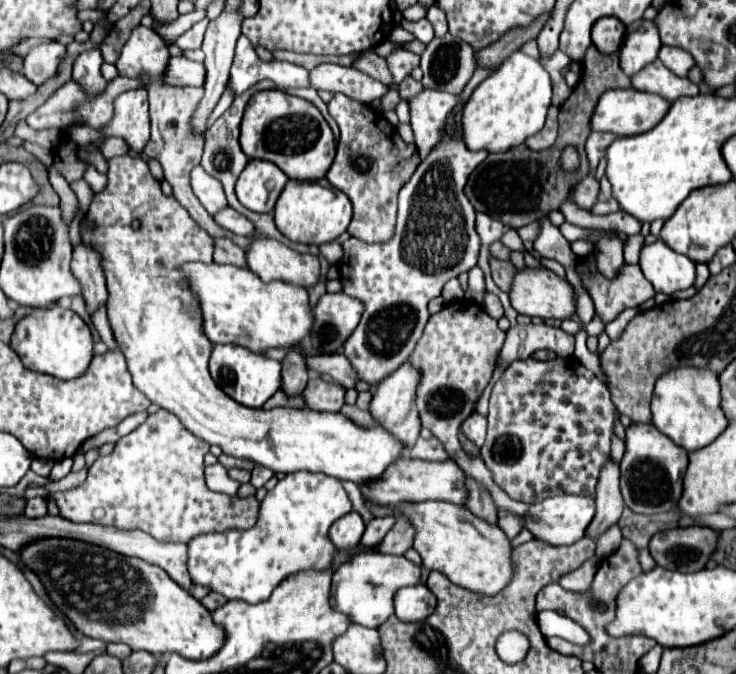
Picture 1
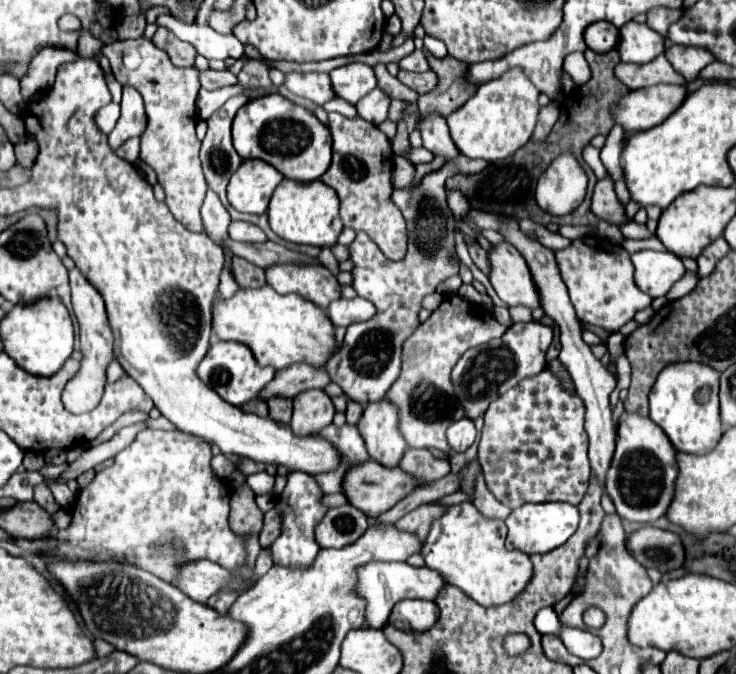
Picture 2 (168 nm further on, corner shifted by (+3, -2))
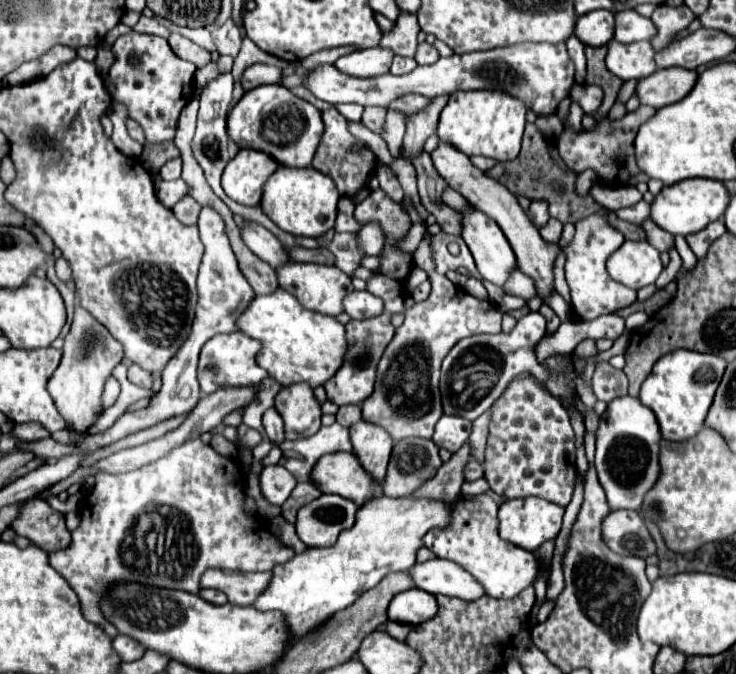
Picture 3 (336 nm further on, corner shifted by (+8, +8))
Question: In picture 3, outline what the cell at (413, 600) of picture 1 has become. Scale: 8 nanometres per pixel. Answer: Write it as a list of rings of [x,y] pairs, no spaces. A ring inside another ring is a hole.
[[[411,588],[399,592],[389,604],[389,620],[401,624],[421,624],[437,614],[437,600],[433,594]]]

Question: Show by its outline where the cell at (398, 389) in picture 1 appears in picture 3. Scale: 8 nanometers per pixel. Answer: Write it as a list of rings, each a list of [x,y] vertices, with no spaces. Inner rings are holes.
[[[359,420],[349,430],[355,456],[361,464],[365,464],[365,470],[369,470],[381,482],[393,450],[393,438],[387,430],[367,420]]]

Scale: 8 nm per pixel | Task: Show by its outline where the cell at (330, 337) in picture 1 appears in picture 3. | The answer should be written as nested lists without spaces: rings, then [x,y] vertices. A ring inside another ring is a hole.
[[[353,290],[343,298],[343,310],[353,320],[363,320],[363,318],[373,318],[381,314],[383,302],[381,298],[369,294],[367,290]]]

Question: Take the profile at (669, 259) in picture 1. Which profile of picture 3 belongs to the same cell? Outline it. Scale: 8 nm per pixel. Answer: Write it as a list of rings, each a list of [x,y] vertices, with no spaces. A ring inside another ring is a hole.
[[[625,240],[607,266],[613,280],[635,290],[653,284],[663,270],[661,252],[645,240]]]

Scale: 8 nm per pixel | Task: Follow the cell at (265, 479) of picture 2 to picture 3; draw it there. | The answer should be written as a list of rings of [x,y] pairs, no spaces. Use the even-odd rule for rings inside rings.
[[[271,464],[265,466],[261,476],[259,476],[261,494],[263,498],[275,506],[283,506],[285,500],[289,498],[291,490],[295,488],[297,480],[281,466],[281,464]]]

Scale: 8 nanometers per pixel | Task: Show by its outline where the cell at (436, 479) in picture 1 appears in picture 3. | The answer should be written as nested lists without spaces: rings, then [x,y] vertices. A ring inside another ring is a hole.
[[[353,452],[321,456],[313,468],[313,484],[323,494],[339,494],[357,502],[357,506],[383,496],[383,484],[357,462]]]

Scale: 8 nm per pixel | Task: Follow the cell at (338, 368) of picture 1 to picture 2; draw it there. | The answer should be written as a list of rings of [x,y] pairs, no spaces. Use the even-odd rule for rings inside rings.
[[[292,364],[280,372],[276,372],[274,380],[266,386],[260,400],[268,402],[272,396],[278,398],[294,398],[296,394],[312,388],[324,388],[330,382],[324,368],[312,368],[306,364]]]

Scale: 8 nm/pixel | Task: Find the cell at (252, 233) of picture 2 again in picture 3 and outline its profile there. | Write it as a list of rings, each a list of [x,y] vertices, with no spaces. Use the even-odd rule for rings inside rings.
[[[245,220],[241,226],[241,238],[247,244],[247,248],[253,250],[253,254],[257,254],[259,258],[265,258],[265,262],[269,262],[273,268],[289,260],[285,258],[285,248],[281,246],[281,242],[257,222]]]

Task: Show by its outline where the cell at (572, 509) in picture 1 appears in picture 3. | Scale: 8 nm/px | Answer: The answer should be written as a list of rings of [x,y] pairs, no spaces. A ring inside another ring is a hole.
[[[537,496],[519,498],[519,500],[505,500],[499,506],[499,536],[519,548],[537,550],[543,542],[557,538],[557,534],[561,530],[563,514],[565,514],[563,506],[549,502],[545,498],[537,498]]]

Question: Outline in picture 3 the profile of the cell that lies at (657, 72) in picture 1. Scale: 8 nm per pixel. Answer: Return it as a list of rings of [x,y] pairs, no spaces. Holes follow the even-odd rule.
[[[617,40],[609,42],[607,68],[621,80],[639,80],[651,76],[657,70],[655,48],[651,42],[637,42],[633,46],[619,44]]]

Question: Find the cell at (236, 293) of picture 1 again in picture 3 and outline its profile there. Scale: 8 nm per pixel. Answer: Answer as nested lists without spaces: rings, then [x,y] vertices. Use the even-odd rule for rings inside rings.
[[[277,288],[271,294],[255,296],[237,318],[237,328],[261,342],[257,364],[283,386],[307,382],[311,388],[317,388],[325,384],[325,380],[337,372],[345,354],[343,324],[339,324],[333,316],[303,308],[299,300],[283,288]]]

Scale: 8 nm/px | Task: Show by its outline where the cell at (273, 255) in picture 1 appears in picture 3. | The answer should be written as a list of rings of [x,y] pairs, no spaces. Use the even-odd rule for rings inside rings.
[[[285,262],[283,266],[279,266],[277,270],[277,280],[279,286],[285,288],[287,292],[291,292],[305,308],[309,310],[317,310],[329,316],[337,316],[339,312],[343,312],[341,300],[345,294],[349,294],[353,290],[351,286],[351,278],[341,272],[337,266],[325,266],[325,264],[297,264],[297,262]]]

